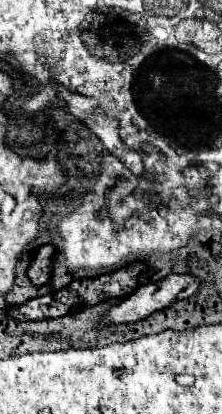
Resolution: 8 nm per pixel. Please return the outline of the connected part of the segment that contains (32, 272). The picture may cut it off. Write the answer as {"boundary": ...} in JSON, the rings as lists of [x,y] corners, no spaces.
{"boundary":[[[45,244],[35,250],[39,250],[39,252],[31,258],[31,262],[27,266],[27,276],[33,282],[33,286],[39,288],[39,286],[47,284],[51,278],[51,256],[55,254],[55,248],[51,244]]]}

